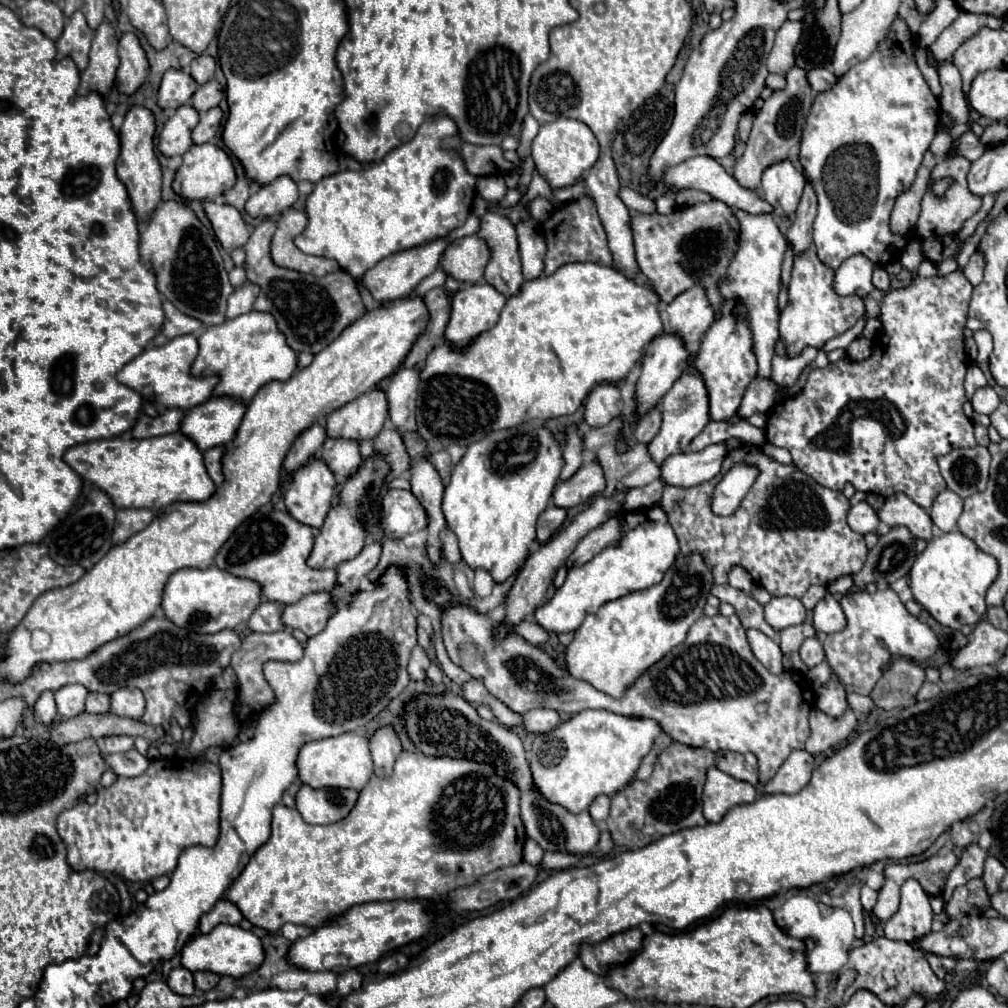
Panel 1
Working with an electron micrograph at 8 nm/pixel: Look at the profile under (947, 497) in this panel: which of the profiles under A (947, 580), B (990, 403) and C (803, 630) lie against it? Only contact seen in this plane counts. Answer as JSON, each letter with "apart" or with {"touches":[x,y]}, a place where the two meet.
{"A":{"touches":[948,531]},"B":"apart","C":"apart"}

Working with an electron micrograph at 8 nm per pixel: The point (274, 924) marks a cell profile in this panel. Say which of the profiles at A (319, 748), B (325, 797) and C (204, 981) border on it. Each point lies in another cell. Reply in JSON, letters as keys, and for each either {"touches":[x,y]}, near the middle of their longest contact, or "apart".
{"A":{"touches":[367,782]},"B":{"touches":[328,823]},"C":"apart"}

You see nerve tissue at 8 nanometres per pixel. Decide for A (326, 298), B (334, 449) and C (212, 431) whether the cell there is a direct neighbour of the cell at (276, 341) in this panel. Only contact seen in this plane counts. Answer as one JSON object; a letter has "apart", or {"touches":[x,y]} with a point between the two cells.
{"A":{"touches":[277,327]},"B":"apart","C":{"touches":[233,397]}}

